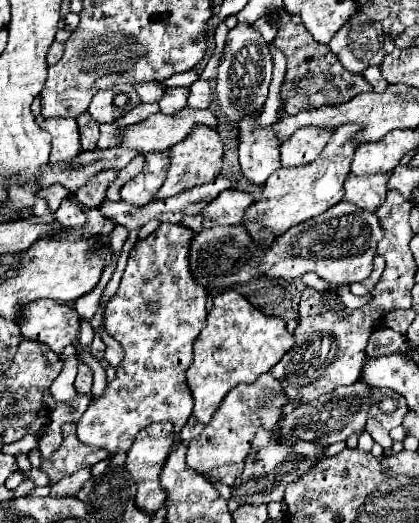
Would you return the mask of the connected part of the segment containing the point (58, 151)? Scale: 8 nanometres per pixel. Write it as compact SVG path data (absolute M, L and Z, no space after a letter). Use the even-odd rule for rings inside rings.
M56 117L56 119L46 119L42 125L52 135L52 151L50 151L50 165L60 165L60 163L70 163L76 159L80 153L80 137L78 137L78 127L76 119L68 117Z

